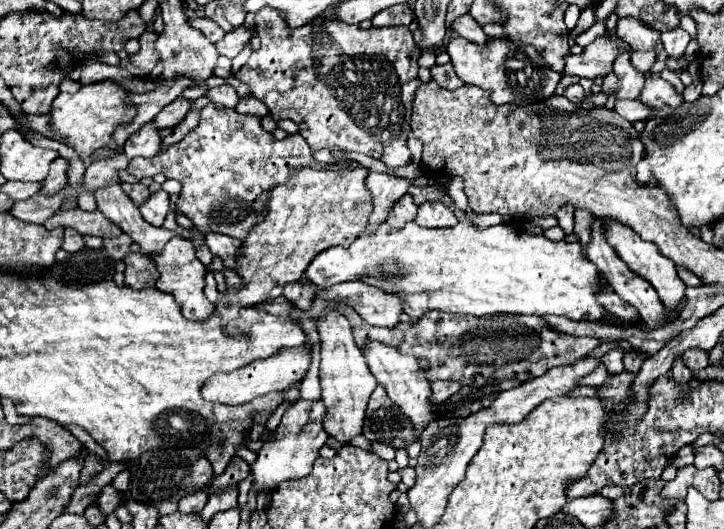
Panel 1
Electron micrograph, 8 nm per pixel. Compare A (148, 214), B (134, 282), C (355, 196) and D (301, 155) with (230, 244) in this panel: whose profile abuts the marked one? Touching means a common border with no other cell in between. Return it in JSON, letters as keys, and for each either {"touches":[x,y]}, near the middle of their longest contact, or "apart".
{"A":"apart","B":"apart","C":{"touches":[236,255]},"D":{"touches":[225,234]}}

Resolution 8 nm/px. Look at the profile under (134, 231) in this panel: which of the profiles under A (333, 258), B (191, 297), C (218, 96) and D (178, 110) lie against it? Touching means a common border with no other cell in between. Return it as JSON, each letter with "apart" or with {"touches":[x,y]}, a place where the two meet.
{"A":"apart","B":{"touches":[165,244]},"C":"apart","D":"apart"}

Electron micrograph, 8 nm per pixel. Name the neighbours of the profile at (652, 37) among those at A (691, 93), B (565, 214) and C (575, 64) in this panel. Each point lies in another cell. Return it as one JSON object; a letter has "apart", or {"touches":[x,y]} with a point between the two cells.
{"A":"apart","B":"apart","C":{"touches":[622,39]}}

